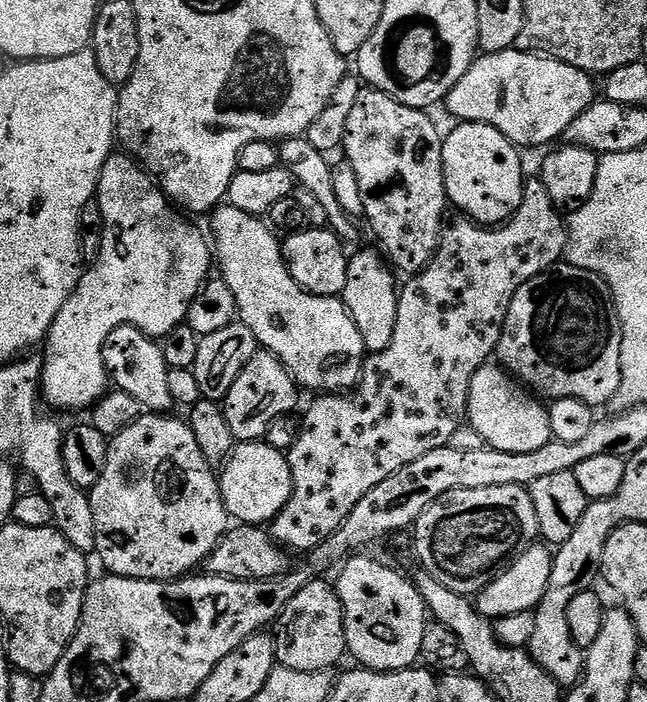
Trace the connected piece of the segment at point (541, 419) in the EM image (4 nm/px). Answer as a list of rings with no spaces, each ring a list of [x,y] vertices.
[[[489,362],[478,370],[478,374],[474,374],[474,378],[470,382],[466,420],[471,428],[478,430],[478,434],[483,438],[487,447],[506,450],[510,454],[530,454],[530,450],[538,450],[541,446],[546,446],[548,440],[553,439],[548,408],[540,405],[539,402],[541,403],[527,387],[517,383],[503,367]]]

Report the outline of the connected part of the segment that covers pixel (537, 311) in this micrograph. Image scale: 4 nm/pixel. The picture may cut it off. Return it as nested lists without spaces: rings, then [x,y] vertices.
[[[567,262],[538,274],[514,294],[495,355],[521,385],[541,397],[578,398],[593,406],[611,405],[622,378],[622,330],[610,286],[598,274]]]

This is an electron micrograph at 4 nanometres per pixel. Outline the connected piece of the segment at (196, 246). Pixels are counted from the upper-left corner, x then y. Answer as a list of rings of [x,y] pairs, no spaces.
[[[113,154],[108,157],[106,166],[102,166],[94,198],[100,203],[102,214],[100,252],[87,265],[74,294],[66,298],[66,306],[58,310],[58,318],[54,318],[42,348],[42,396],[56,408],[88,410],[97,404],[110,388],[110,377],[102,358],[104,343],[109,334],[123,324],[132,324],[153,338],[163,338],[170,334],[170,330],[187,321],[188,311],[198,290],[209,279],[208,267],[214,264],[205,233],[203,236],[190,221],[183,220],[188,218],[173,207],[160,185],[131,156]]]

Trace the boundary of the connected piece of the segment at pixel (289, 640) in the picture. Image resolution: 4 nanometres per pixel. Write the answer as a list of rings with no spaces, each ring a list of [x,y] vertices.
[[[321,578],[302,586],[286,610],[274,622],[276,662],[281,668],[303,672],[328,672],[348,652],[348,639],[344,629],[344,611],[340,596],[331,583]]]

